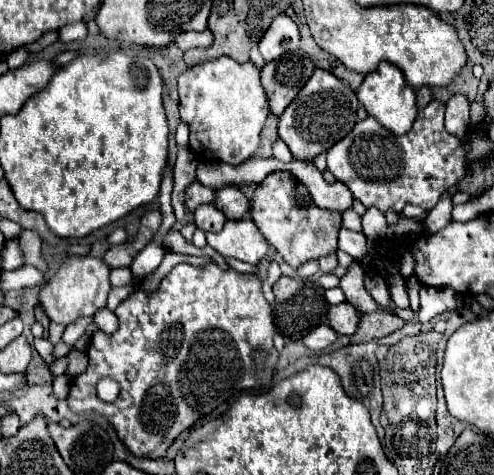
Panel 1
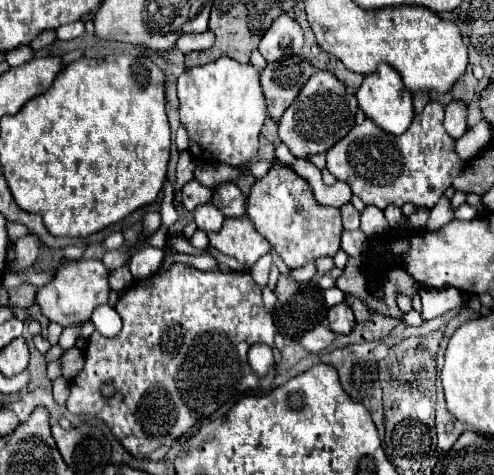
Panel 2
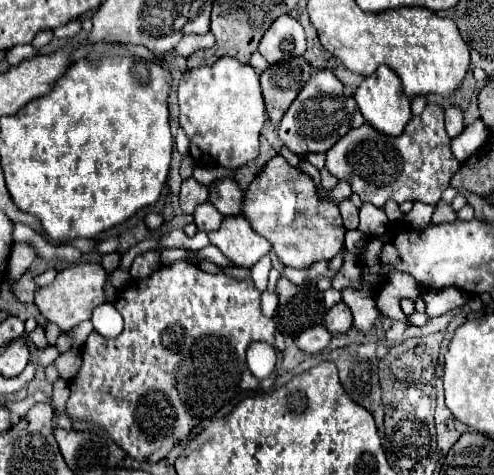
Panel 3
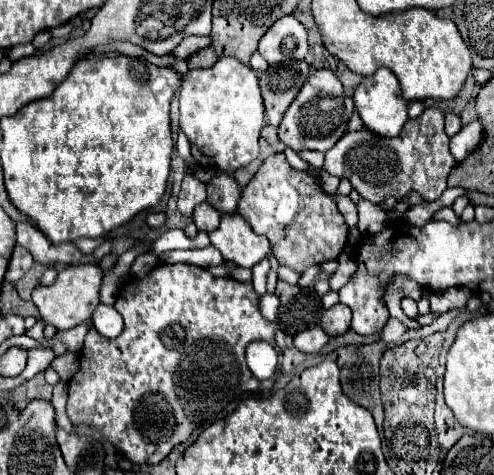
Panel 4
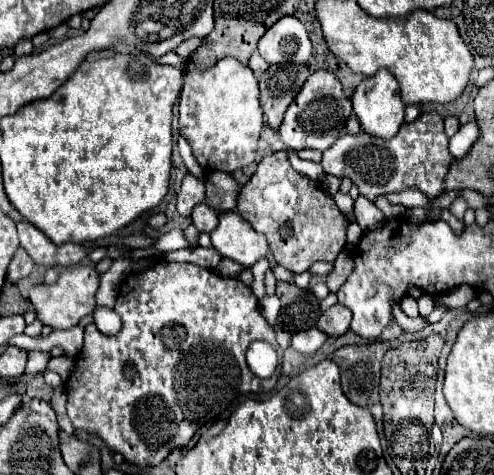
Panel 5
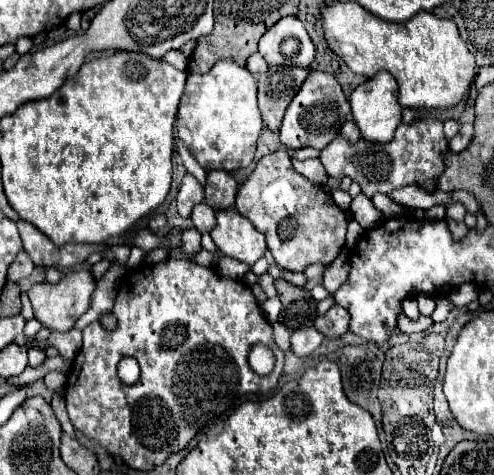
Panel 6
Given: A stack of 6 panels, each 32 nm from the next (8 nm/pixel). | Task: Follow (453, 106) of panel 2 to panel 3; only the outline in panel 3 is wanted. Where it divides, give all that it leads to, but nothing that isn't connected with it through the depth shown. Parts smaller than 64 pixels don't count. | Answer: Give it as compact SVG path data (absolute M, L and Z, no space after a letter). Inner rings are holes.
M448 108L446 110L446 132L450 138L458 136L464 130L464 122L462 122L462 112L458 108Z

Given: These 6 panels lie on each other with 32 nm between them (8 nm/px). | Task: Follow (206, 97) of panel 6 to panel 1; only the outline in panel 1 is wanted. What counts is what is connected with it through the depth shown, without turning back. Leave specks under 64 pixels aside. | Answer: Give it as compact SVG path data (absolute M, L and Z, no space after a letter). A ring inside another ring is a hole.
M222 56L218 60L188 68L178 78L178 94L180 94L180 118L190 126L190 150L196 154L198 160L226 162L238 166L256 154L258 136L270 112L264 88L260 84L260 70L252 62L238 64L236 60Z

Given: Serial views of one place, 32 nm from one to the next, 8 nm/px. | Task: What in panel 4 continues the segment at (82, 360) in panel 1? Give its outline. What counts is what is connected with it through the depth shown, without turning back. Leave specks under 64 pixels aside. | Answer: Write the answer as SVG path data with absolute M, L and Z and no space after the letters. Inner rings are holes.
M66 352L66 354L58 356L58 358L54 358L52 364L50 364L50 368L54 368L58 372L58 376L62 378L62 382L68 382L76 374L76 370L78 370L78 356Z

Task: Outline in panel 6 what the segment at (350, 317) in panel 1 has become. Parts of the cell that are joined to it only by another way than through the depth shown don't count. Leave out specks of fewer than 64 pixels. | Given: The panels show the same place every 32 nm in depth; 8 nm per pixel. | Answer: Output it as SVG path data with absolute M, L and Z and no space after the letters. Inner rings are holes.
M336 304L324 316L318 316L314 320L316 330L324 334L326 338L340 338L342 334L346 334L348 322L350 322L350 314L342 306L336 306Z

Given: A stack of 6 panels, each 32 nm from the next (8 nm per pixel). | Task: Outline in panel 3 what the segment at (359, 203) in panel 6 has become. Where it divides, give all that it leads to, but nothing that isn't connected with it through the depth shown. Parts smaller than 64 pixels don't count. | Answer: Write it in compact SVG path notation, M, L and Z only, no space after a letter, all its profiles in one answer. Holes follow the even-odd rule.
M364 204L360 206L360 226L358 230L364 232L366 236L380 236L390 228L388 216L384 214L382 208L376 208L374 204Z

